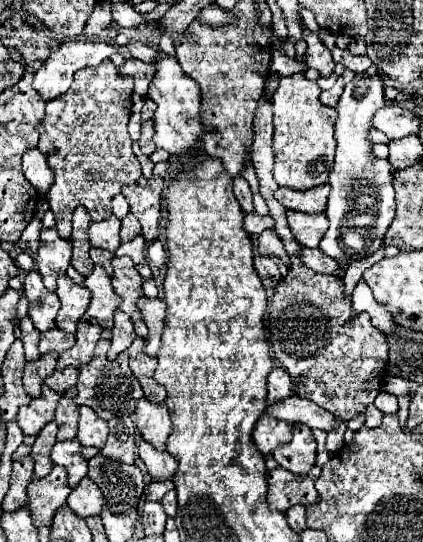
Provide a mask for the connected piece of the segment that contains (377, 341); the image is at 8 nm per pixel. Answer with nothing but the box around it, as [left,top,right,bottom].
[251,100,387,420]

